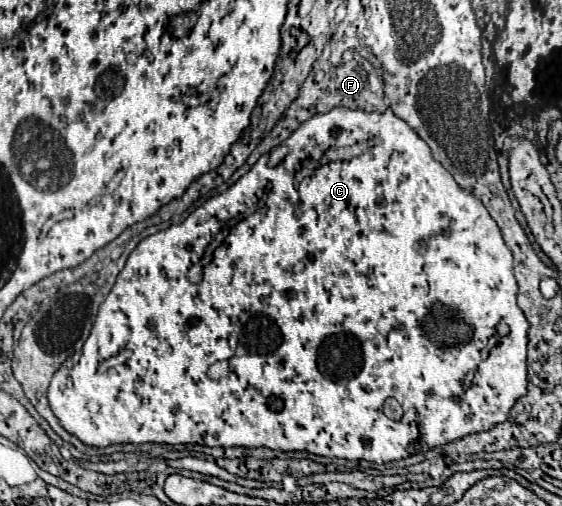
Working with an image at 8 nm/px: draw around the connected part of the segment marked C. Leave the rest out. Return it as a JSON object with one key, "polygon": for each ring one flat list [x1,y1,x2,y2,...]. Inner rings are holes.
{"polygon":[[333,108,331,112,325,112,325,114,317,114,313,118,309,118,305,124,302,124,293,134,291,134,285,141,287,145,290,145,290,153,287,156,289,162,281,162,281,166,277,168,269,168,267,166,267,154,263,158,257,160,257,164,247,172,243,174,231,188,228,188,225,192,213,196,203,204,199,206,197,210,193,210,187,220,183,224,175,224,175,226,169,226,167,230,159,230,157,234,141,240,137,244,137,248,131,252,125,268,121,270,121,274,117,276,117,282,113,286,113,290,107,294,105,302,101,304,99,308,99,314,97,314,97,320,93,324,93,330,87,338,87,342,83,344,81,348,81,354,73,358,73,366,71,370,59,370,49,386,49,404,51,404,51,410,55,412,55,416,59,418,59,422,63,424,63,428,71,434,75,434,83,444,89,444,89,446,111,446,111,444,121,444,121,442,131,442,131,444,145,444,145,442,159,442,159,444,203,444,203,446,245,446,245,448,259,448,259,446,265,446,265,448,273,448,273,450,283,450,283,452,289,452,289,450,307,450,311,454,317,454,317,456,331,456,331,458,345,458,345,460,369,460,369,462,377,462,377,464,385,464,385,462,391,462,391,460,401,460,401,458,407,458,409,456,409,446,411,444,417,444,417,442,425,442,427,448,435,448,435,446,443,446,447,442,453,442,453,440,459,440,467,434,473,434,473,432,483,432,483,430,489,430,493,428,495,424,499,422,505,422,507,420,507,414,511,410,511,406,521,398,525,396,527,392,527,330,529,330,529,322,525,320,523,312,519,310,517,306,517,282,515,282,515,276,513,276,513,256,509,252,509,248,505,246,503,242,503,236,501,236,501,230,497,228,497,224,491,220,489,212,485,210,485,206,471,194,471,192,465,192,457,186,457,182,449,176,449,172,445,172,445,168,441,164,437,164,431,156,431,150,429,146,405,124,405,120,397,118,393,112,385,112,385,114,367,114,363,110,349,110,349,108],[303,160,311,160,315,164,315,168,311,170,311,174,303,176,299,184,295,184,295,172,303,168],[231,222,231,234,227,234,225,238,225,244,219,246,215,250,215,260,211,266,205,268,205,274,203,274,203,282,201,284,191,284,189,278,187,278,187,272,189,268,193,266,193,262,199,262,205,248,215,240,215,236,223,230,223,226,229,226],[219,360,227,360,229,362,229,372,225,378,219,378,219,380,211,380,207,370,211,364,219,362],[269,396,281,396,285,406,281,412,273,412,269,410],[393,396,401,402,401,408,403,408,403,420,401,422,393,422,389,420,385,414,383,414,383,402]]}

